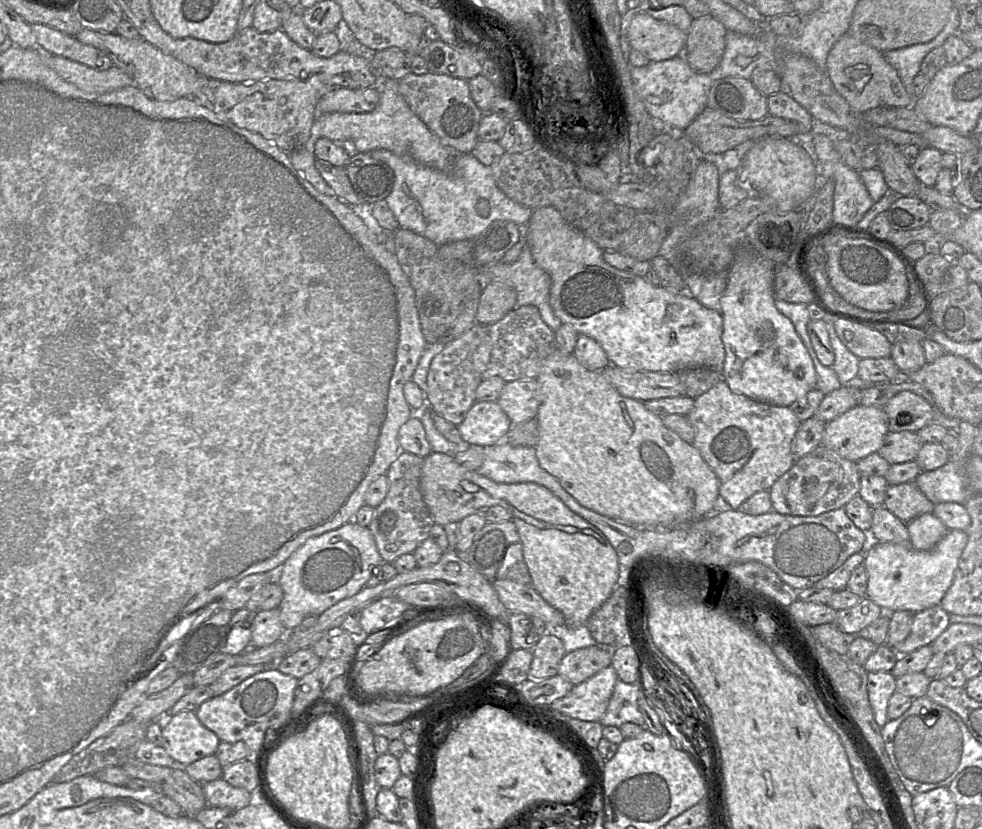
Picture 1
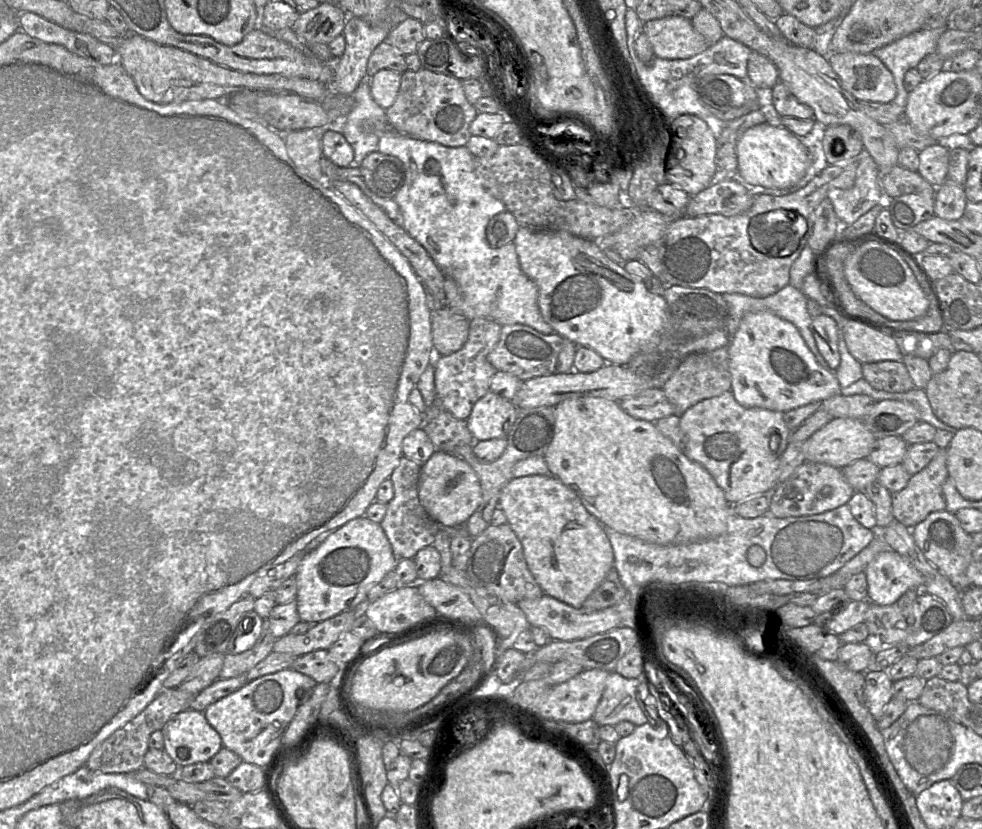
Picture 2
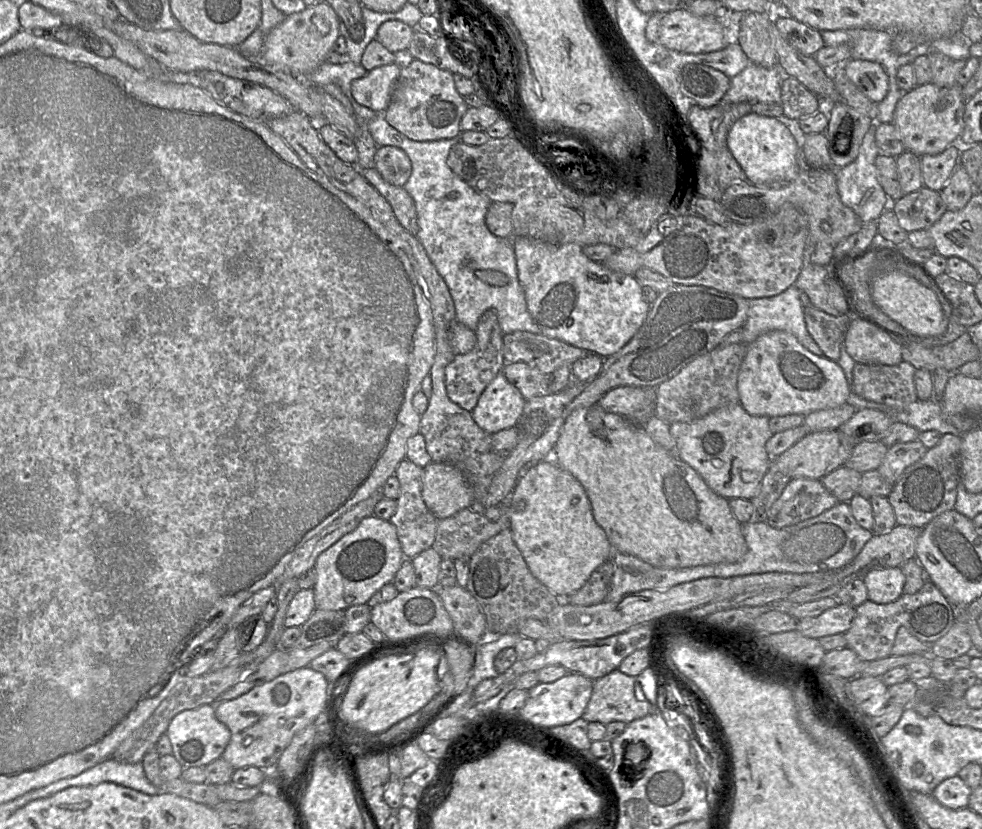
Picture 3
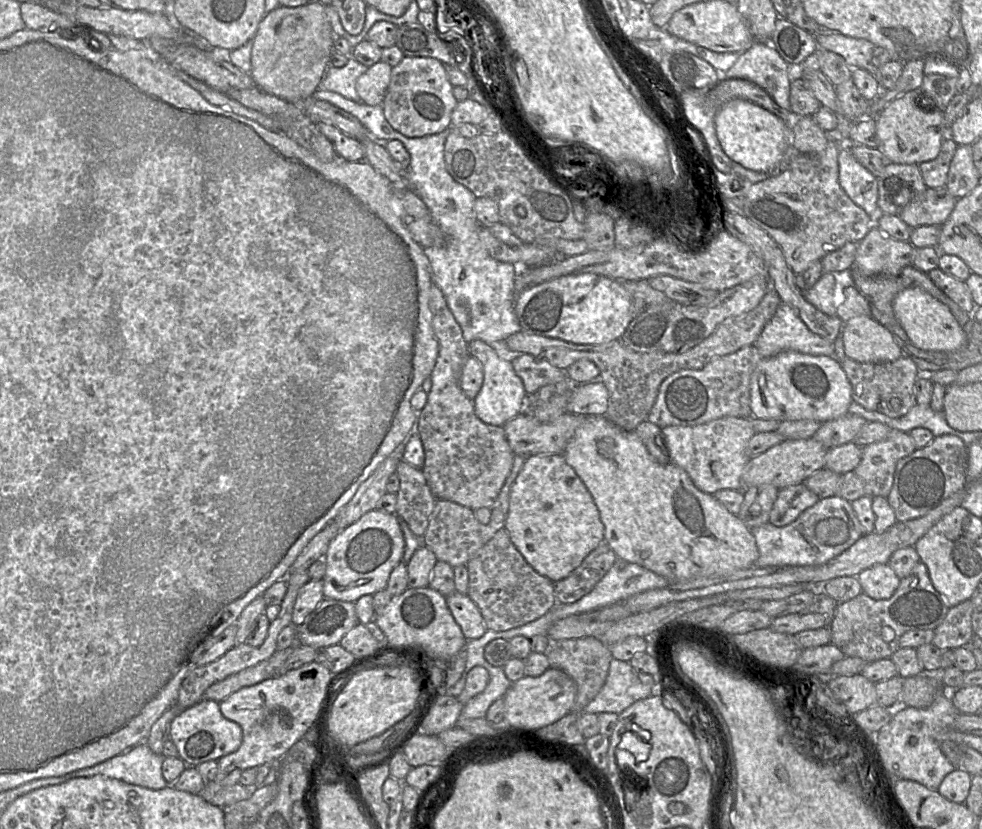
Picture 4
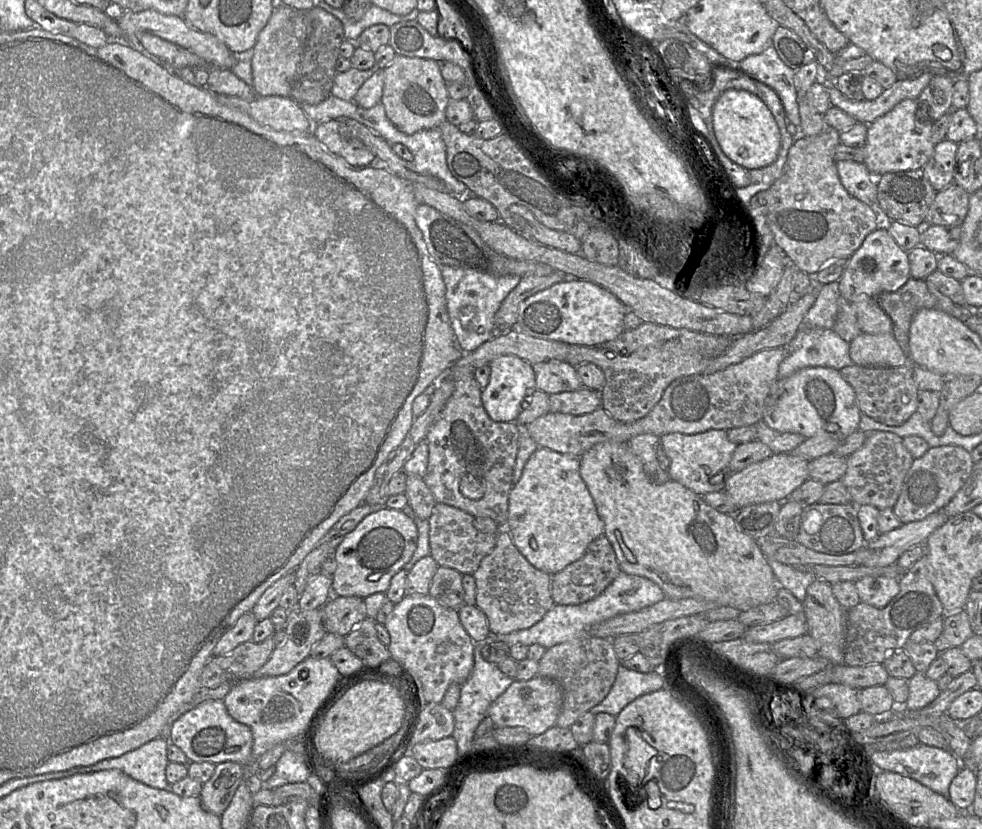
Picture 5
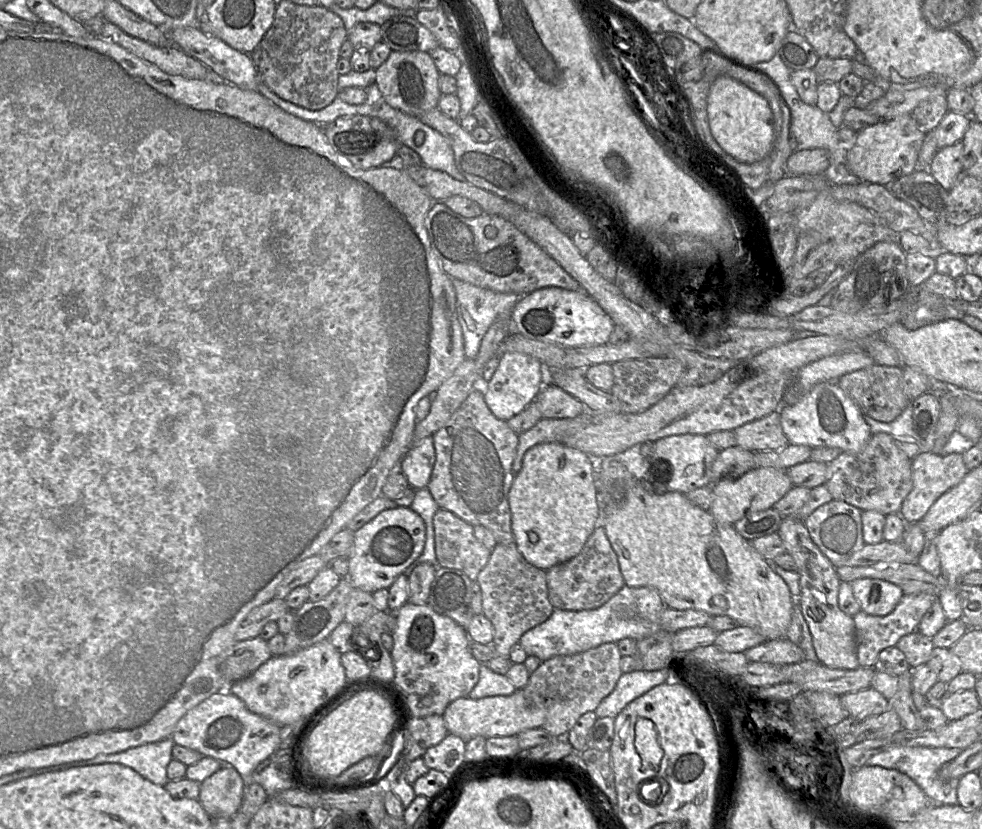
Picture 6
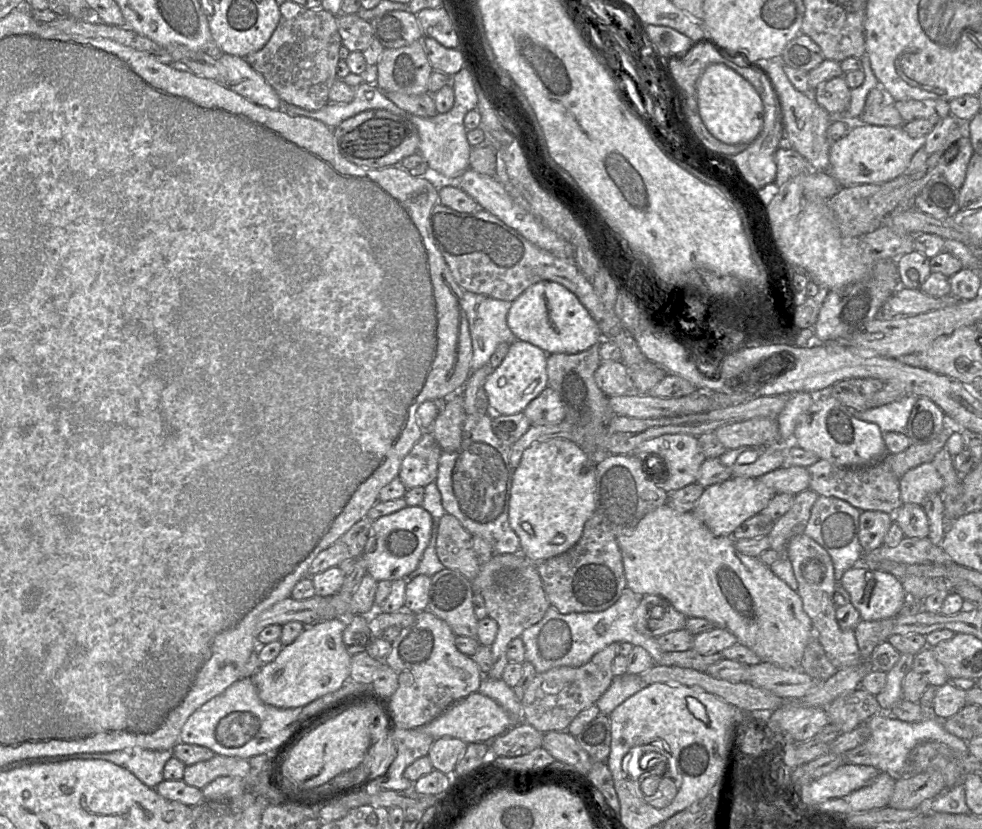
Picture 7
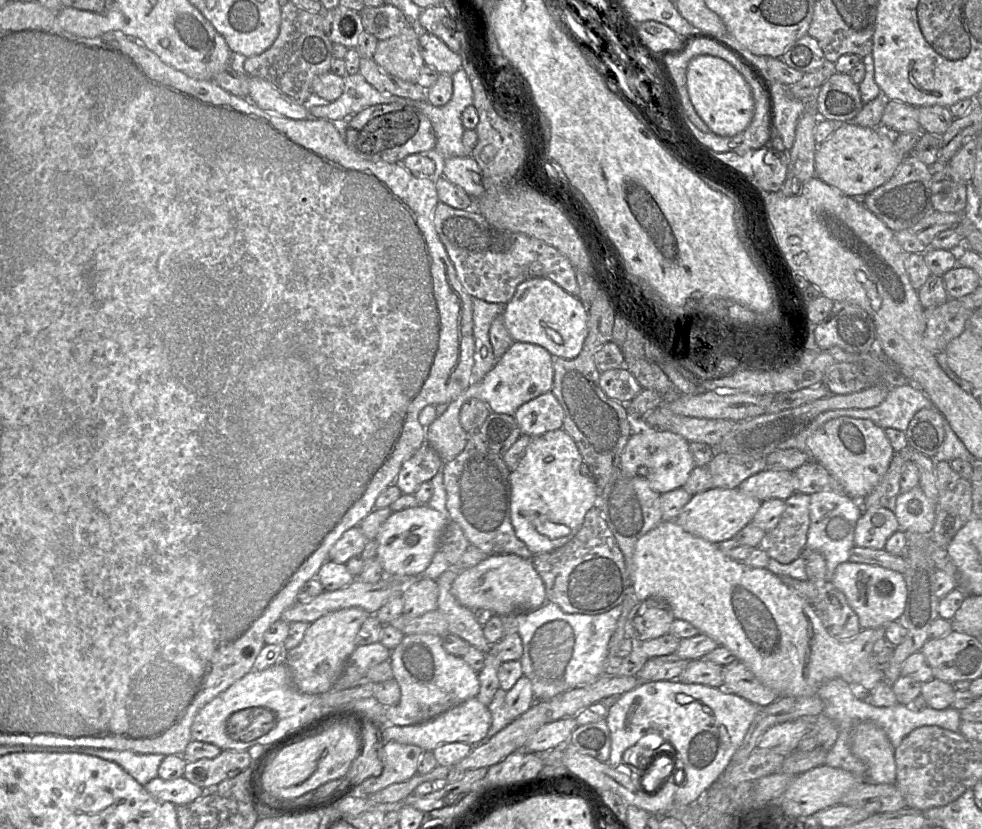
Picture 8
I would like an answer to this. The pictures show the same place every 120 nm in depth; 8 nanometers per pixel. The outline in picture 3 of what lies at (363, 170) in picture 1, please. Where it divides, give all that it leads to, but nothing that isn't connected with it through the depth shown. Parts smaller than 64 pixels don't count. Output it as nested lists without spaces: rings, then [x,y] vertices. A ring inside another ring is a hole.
[[[392,145],[376,149],[373,167],[385,181],[398,187],[403,187],[411,174],[409,157],[402,149]]]

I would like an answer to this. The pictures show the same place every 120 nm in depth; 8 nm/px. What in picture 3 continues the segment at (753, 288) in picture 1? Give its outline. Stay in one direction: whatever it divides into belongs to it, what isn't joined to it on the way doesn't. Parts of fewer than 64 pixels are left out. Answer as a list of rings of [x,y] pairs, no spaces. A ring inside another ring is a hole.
[[[781,330],[763,333],[747,345],[738,372],[737,389],[739,404],[749,414],[766,417],[807,415],[817,410],[836,408],[846,403],[851,393],[837,361],[812,353],[794,335]]]

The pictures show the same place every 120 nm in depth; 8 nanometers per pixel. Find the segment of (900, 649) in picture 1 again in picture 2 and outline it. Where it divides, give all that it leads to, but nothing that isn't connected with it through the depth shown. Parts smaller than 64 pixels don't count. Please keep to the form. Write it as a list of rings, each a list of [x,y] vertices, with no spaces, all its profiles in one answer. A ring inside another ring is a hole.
[[[921,592],[913,604],[907,607],[899,607],[897,603],[887,606],[870,603],[864,620],[864,624],[868,628],[868,637],[864,643],[874,655],[895,645],[905,645],[909,650],[941,633],[952,622],[952,616],[945,604],[925,592]],[[908,617],[914,618],[912,626],[908,626],[907,624],[906,620]]]

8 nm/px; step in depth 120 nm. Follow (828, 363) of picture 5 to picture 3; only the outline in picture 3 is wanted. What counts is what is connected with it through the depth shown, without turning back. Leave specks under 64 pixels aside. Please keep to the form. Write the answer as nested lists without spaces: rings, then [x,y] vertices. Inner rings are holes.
[[[793,284],[778,295],[749,299],[748,317],[741,327],[741,342],[750,344],[761,334],[781,330],[794,335],[809,351],[822,355],[822,351],[807,330],[804,311],[800,301],[800,290]]]

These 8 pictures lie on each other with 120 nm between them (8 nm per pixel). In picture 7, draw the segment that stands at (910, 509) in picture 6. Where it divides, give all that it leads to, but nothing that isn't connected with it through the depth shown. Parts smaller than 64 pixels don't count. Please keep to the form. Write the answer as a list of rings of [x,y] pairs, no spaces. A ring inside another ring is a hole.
[[[932,462],[910,469],[900,479],[903,504],[913,503],[923,506],[931,494],[942,494],[943,488],[944,480]]]

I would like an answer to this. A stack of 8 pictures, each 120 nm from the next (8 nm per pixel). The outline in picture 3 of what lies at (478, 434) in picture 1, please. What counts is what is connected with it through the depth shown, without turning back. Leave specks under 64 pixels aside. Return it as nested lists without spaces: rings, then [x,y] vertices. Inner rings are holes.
[[[500,372],[479,396],[471,417],[484,432],[494,434],[515,426],[525,401],[520,391]]]

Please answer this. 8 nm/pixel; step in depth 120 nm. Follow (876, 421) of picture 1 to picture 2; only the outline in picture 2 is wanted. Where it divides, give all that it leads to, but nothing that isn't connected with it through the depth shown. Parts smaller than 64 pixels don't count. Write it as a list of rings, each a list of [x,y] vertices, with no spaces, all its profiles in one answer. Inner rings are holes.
[[[833,418],[821,429],[803,442],[802,449],[806,462],[827,464],[839,469],[851,463],[866,459],[876,441],[862,419]]]

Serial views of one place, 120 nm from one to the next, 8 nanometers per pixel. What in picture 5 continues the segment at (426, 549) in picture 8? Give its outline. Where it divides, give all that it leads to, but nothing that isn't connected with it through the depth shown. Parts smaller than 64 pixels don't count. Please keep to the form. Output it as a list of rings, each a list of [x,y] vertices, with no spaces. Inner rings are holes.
[[[382,508],[366,516],[333,552],[337,568],[331,576],[332,595],[364,599],[375,593],[386,593],[391,578],[410,561],[417,538],[414,520],[403,511]]]

